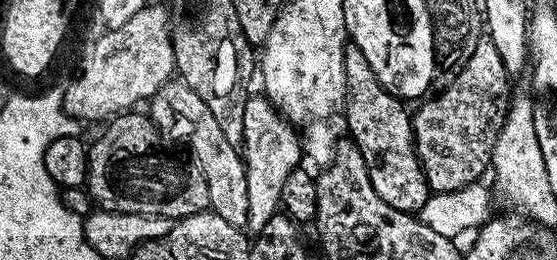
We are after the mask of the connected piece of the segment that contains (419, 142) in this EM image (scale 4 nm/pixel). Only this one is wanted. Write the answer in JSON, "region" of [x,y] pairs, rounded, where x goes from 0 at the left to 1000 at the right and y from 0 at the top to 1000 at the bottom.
{"region":[[[862,150],[849,212],[842,212],[842,242],[828,258],[828,288],[820,288],[820,304],[813,304],[799,350],[788,350],[776,388],[761,385],[761,404],[752,423],[743,423],[745,592],[759,635],[759,669],[776,746],[820,738],[838,708],[858,700],[867,681],[865,665],[876,662],[892,519],[907,473],[910,423],[917,412],[917,312],[919,285],[912,281],[907,242],[899,242],[892,181],[885,181],[880,150]]]}

